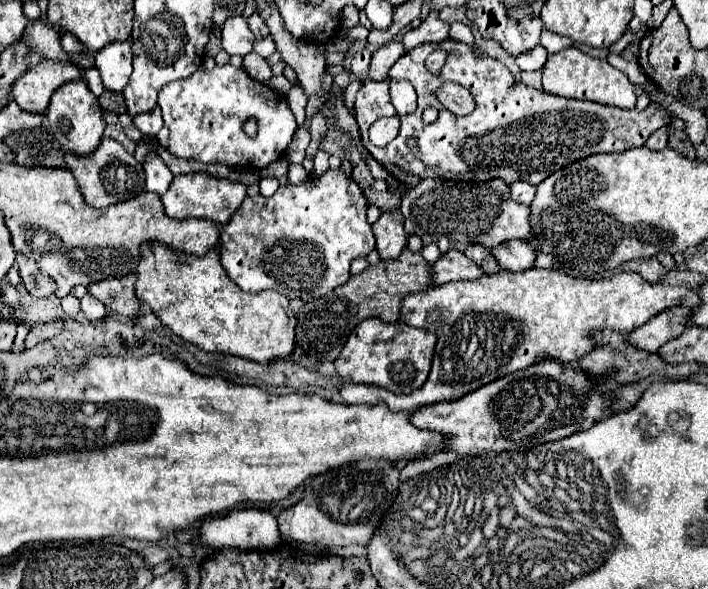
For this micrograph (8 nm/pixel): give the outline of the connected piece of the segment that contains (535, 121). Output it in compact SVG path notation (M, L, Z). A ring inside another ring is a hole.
M445 39L441 43L423 43L407 51L391 67L389 79L365 81L355 99L355 119L361 129L363 147L405 187L415 187L425 177L455 181L463 177L475 181L489 181L497 177L503 179L507 185L515 181L539 185L543 179L547 179L557 169L569 165L571 161L589 157L593 153L613 153L641 147L651 133L655 133L659 127L669 125L671 117L673 115L669 115L663 107L653 103L649 103L645 111L627 111L593 101L549 95L517 81L513 73L491 55L475 53L471 45L453 39ZM437 49L447 51L447 61L439 75L429 73L429 69L425 67L425 59ZM391 79L407 79L413 83L417 91L417 109L401 117L399 135L389 145L375 147L369 141L371 123L381 117L397 115L389 97ZM445 81L455 81L471 91L477 103L473 113L457 117L437 103L435 91ZM427 107L439 109L439 117L431 125L425 125L421 121L421 113ZM407 137L417 139L417 149L411 149L407 145ZM413 159L421 161L421 165L425 167L423 173L413 175Z

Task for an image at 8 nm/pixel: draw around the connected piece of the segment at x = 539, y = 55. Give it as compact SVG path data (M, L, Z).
M537 45L531 51L517 55L515 61L517 61L521 71L537 71L547 63L547 49L543 45Z

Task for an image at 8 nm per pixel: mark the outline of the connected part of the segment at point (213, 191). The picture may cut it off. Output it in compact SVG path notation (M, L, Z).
M195 171L195 173L187 173L187 175L175 175L169 185L169 191L161 197L161 201L165 205L167 217L173 217L173 219L201 217L201 219L211 219L219 225L225 225L245 197L247 197L245 185L241 185L237 181L213 177L205 171Z

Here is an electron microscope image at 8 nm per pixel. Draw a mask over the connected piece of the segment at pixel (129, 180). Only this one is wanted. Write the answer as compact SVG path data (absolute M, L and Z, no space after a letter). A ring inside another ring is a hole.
M103 137L97 151L93 151L87 157L65 155L65 163L73 171L75 179L79 181L85 201L93 207L109 207L113 203L127 201L145 191L143 165L133 155L129 155L119 141L115 141L111 137Z

